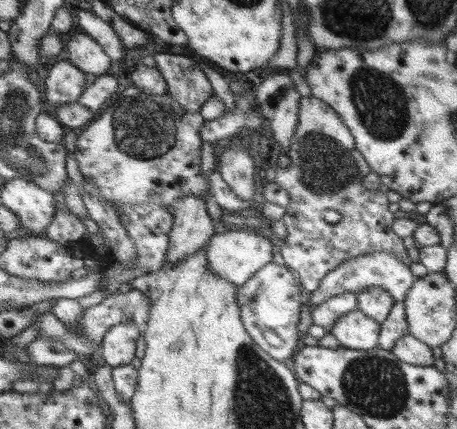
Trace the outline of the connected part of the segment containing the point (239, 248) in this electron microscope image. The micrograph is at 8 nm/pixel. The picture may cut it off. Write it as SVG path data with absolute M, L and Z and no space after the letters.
M245 226L232 231L214 233L206 243L206 252L204 252L208 261L206 267L220 278L228 279L229 282L235 284L237 289L244 285L244 282L260 267L270 261L275 261L272 254L272 244L266 236L262 235L262 231Z

